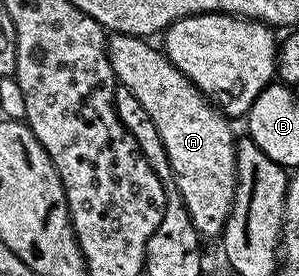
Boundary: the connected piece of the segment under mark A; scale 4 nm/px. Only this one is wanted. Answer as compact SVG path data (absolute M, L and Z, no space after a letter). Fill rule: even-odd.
M116 32L109 37L106 53L110 55L117 83L136 94L140 106L148 110L148 118L152 118L157 132L160 133L160 142L164 142L168 162L174 171L174 181L188 210L188 218L192 218L192 226L203 241L217 241L226 230L236 190L236 135L230 129L231 121L227 116L219 112L190 79L176 70L165 51L158 49L157 52L150 44L153 43L149 39Z

